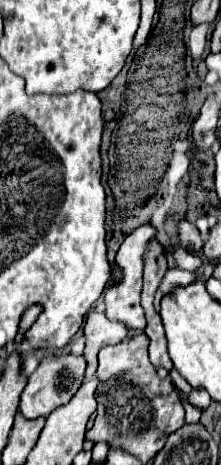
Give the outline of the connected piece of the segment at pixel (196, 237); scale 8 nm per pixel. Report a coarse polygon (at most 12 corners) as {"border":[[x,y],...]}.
{"border":[[180,222],[180,244],[200,252],[204,242],[196,224]]}

